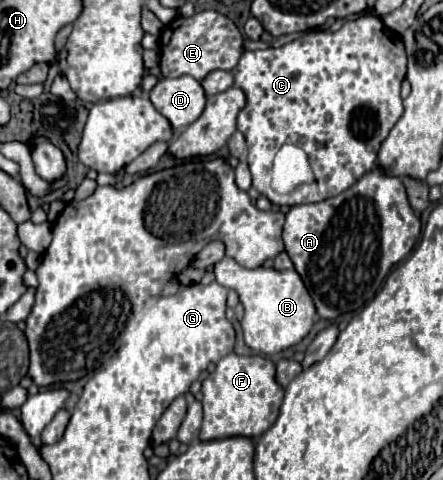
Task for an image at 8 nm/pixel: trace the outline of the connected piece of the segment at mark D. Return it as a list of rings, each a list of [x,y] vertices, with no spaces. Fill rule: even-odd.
[[[182,75],[176,79],[160,79],[150,91],[150,101],[174,129],[182,131],[200,117],[206,95],[194,77]]]

